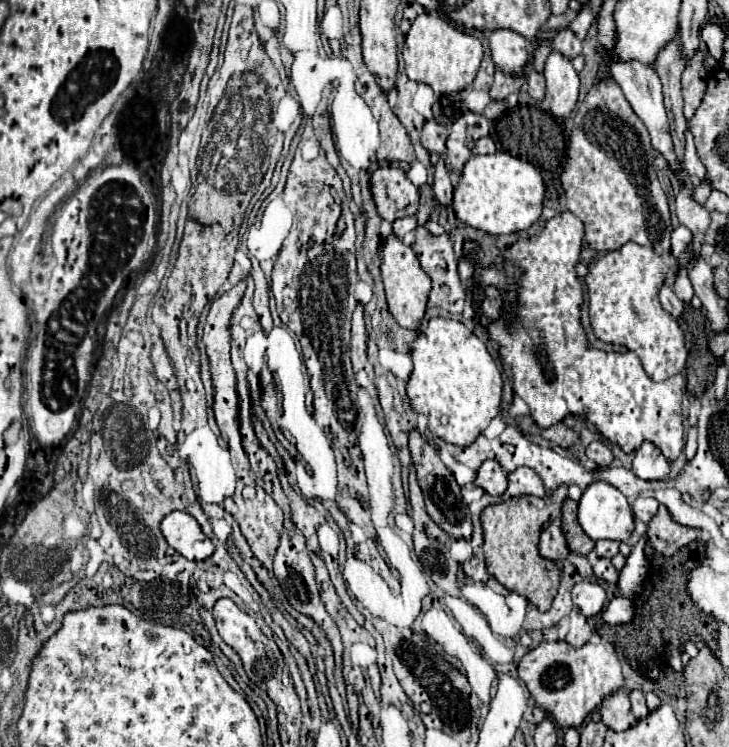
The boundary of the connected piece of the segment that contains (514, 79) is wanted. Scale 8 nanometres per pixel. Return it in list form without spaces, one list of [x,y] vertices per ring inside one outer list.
[[[533,55],[529,57],[521,75],[509,75],[509,73],[503,73],[503,71],[495,71],[495,81],[491,85],[491,97],[493,99],[505,99],[509,93],[519,91],[531,69],[533,69]]]

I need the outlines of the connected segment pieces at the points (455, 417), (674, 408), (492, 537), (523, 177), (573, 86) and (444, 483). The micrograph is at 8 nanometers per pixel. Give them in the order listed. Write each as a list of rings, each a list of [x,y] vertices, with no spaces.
[[[429,319],[427,327],[411,343],[413,371],[407,381],[407,397],[417,415],[427,417],[433,435],[453,445],[469,445],[501,413],[503,381],[485,343],[463,323]]]
[[[563,211],[559,215],[555,215],[553,219],[549,219],[545,223],[545,229],[541,231],[541,235],[535,235],[535,237],[519,237],[515,243],[507,245],[503,251],[501,251],[501,261],[503,263],[511,263],[513,267],[521,269],[521,277],[517,281],[517,291],[515,291],[515,309],[513,309],[513,323],[505,323],[505,311],[501,313],[501,319],[497,321],[487,321],[485,325],[485,331],[489,333],[489,339],[495,341],[499,345],[499,355],[501,355],[501,361],[507,369],[511,369],[511,381],[513,381],[513,391],[525,399],[525,403],[529,405],[531,409],[531,417],[535,419],[535,423],[539,427],[551,427],[555,423],[561,423],[565,417],[569,415],[581,415],[585,419],[589,419],[593,425],[597,425],[599,433],[609,439],[611,443],[619,443],[619,447],[625,451],[625,453],[631,453],[635,449],[639,449],[639,445],[643,441],[651,441],[655,447],[659,447],[659,451],[667,457],[667,461],[675,461],[679,455],[681,455],[681,449],[683,449],[683,419],[681,419],[681,399],[683,399],[683,391],[685,391],[685,377],[681,373],[665,379],[663,383],[655,383],[653,379],[649,379],[643,371],[643,365],[639,361],[639,357],[633,353],[633,351],[625,351],[625,355],[615,355],[615,353],[607,353],[607,351],[601,351],[601,349],[593,349],[589,347],[587,343],[587,335],[585,335],[585,329],[581,325],[581,307],[583,307],[583,283],[575,271],[577,263],[581,261],[579,253],[581,253],[581,245],[583,245],[583,223],[571,213],[571,211]]]
[[[521,495],[507,499],[497,505],[489,505],[481,513],[481,525],[485,535],[485,559],[487,571],[509,591],[515,591],[539,611],[547,611],[559,589],[559,569],[555,563],[543,559],[537,551],[537,541],[543,531],[543,525],[553,513],[553,503],[547,497]]]
[[[493,153],[493,155],[473,155],[461,173],[459,185],[453,191],[453,203],[451,209],[455,211],[457,219],[465,225],[471,225],[479,231],[485,231],[489,235],[509,235],[523,229],[529,229],[541,215],[543,209],[543,197],[545,197],[545,185],[539,169],[535,169],[531,163],[521,161],[517,157],[511,157],[509,153]]]
[[[551,51],[543,70],[547,81],[547,93],[541,101],[541,109],[557,119],[571,115],[579,95],[579,77],[571,65],[571,59],[559,51]]]
[[[411,431],[409,435],[409,449],[411,449],[411,457],[413,457],[413,465],[417,469],[417,479],[419,485],[423,489],[423,497],[425,497],[425,505],[427,505],[427,513],[429,517],[453,539],[471,539],[473,533],[473,525],[471,525],[471,513],[469,507],[463,503],[461,499],[461,491],[459,485],[453,477],[453,473],[445,467],[445,463],[441,461],[439,453],[435,447],[431,447],[427,441],[423,441],[423,437],[417,431]]]

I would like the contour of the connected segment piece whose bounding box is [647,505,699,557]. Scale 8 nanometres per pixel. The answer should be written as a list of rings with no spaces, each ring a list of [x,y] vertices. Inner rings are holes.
[[[663,505],[647,525],[647,547],[655,549],[665,557],[675,555],[681,547],[689,545],[697,537],[699,537],[699,531],[677,525]]]

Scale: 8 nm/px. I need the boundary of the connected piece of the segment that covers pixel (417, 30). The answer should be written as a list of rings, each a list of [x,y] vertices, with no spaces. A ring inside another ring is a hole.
[[[421,13],[413,23],[409,33],[405,35],[405,73],[411,81],[421,81],[433,87],[437,93],[455,93],[473,83],[477,69],[483,59],[481,41],[471,33],[453,27],[449,21]]]

